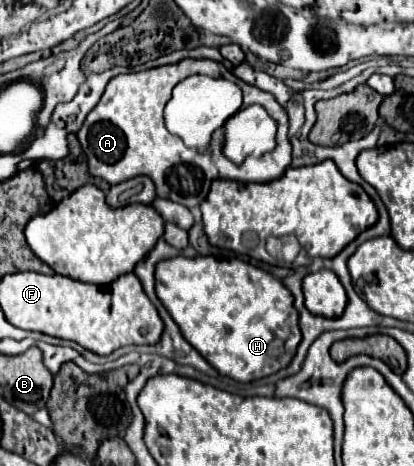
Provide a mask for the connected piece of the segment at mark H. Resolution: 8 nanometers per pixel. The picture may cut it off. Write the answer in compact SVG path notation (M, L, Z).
M201 255L193 258L177 256L157 264L157 296L179 324L185 340L201 352L201 356L223 376L237 382L251 382L287 368L301 342L301 330L297 324L297 310L293 306L293 294L287 286L269 272L243 262L239 258L223 258Z

